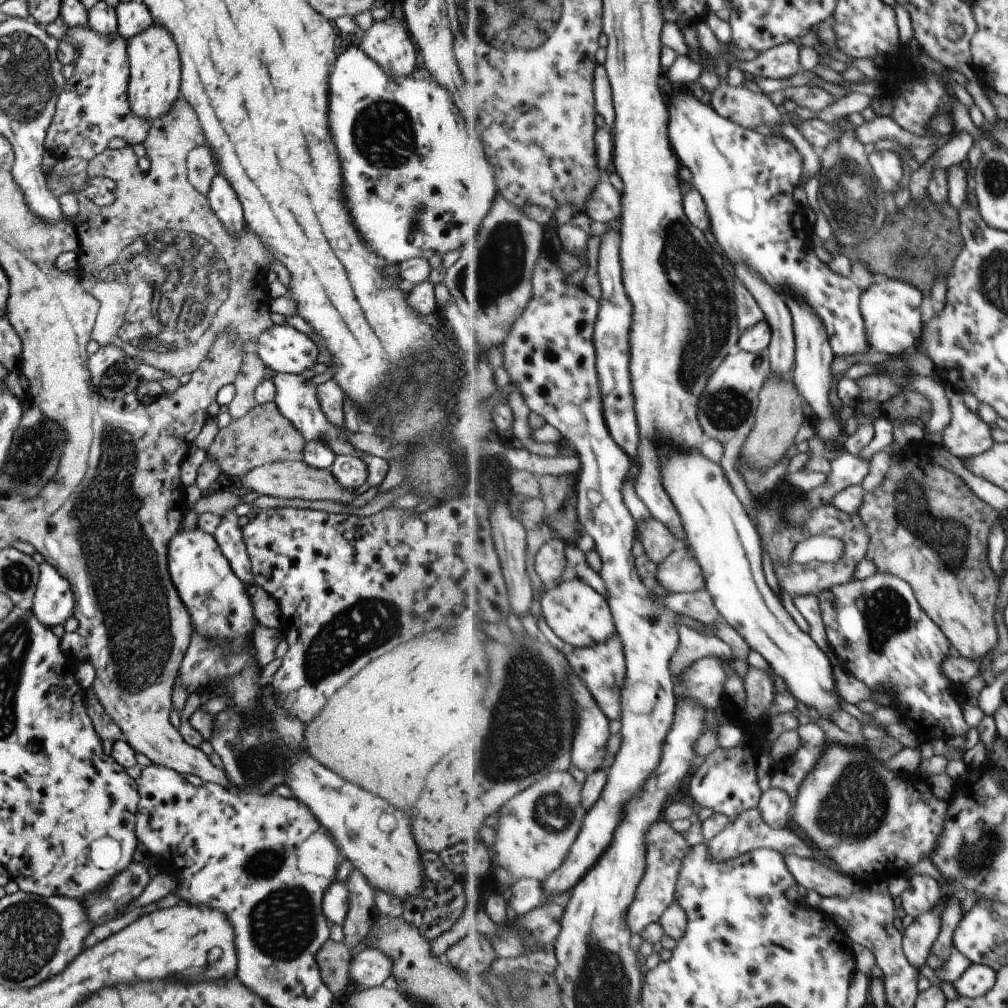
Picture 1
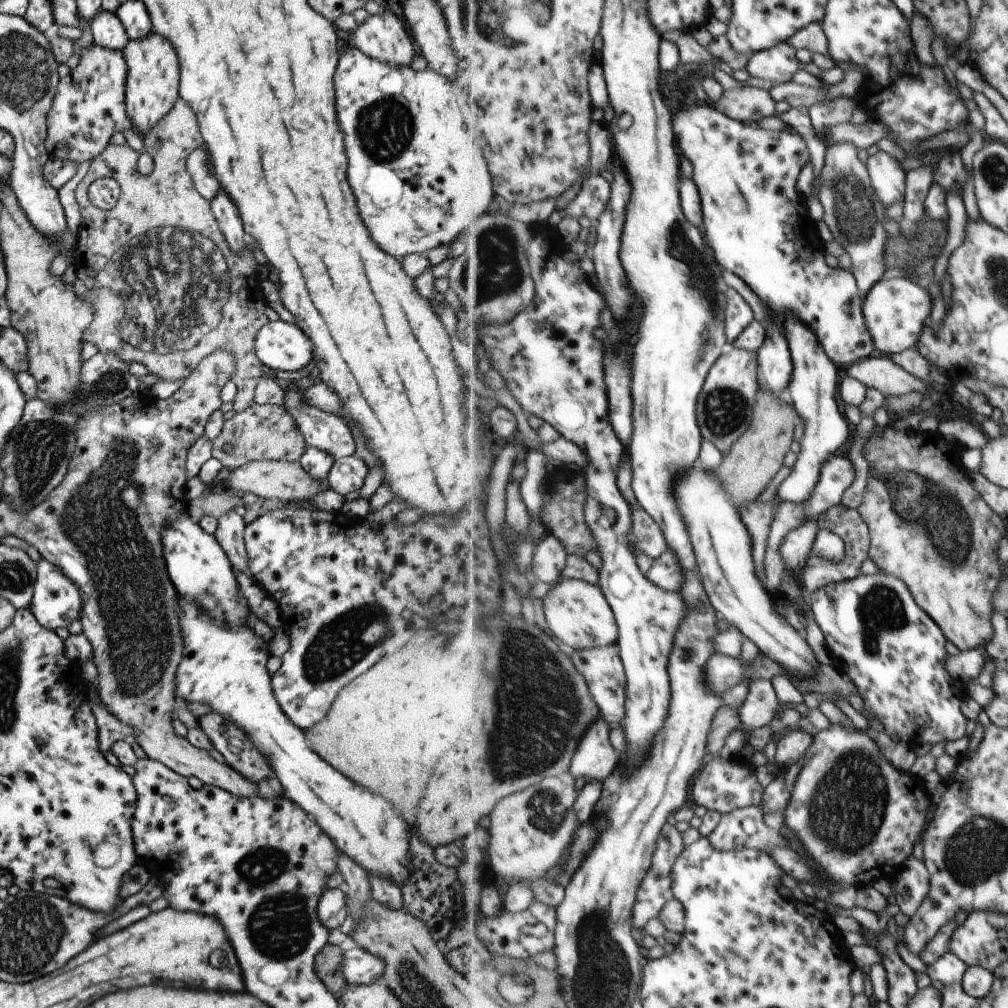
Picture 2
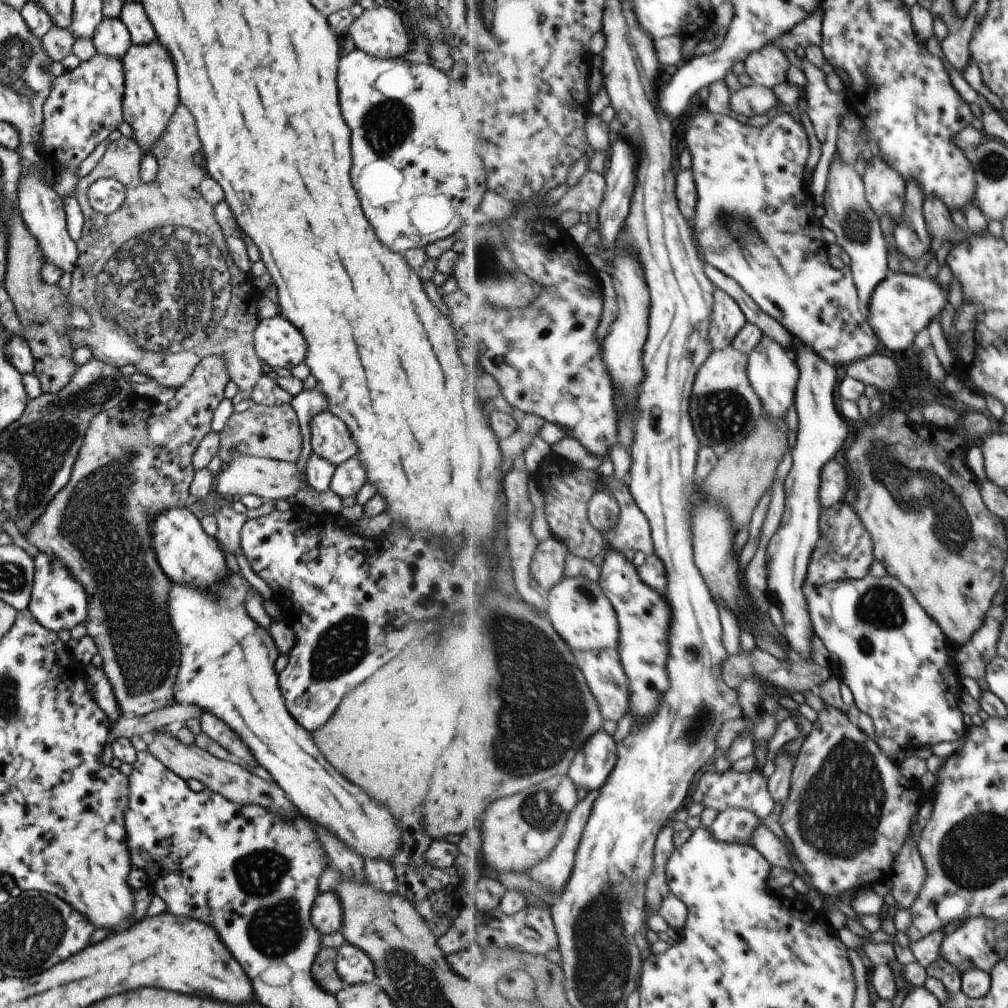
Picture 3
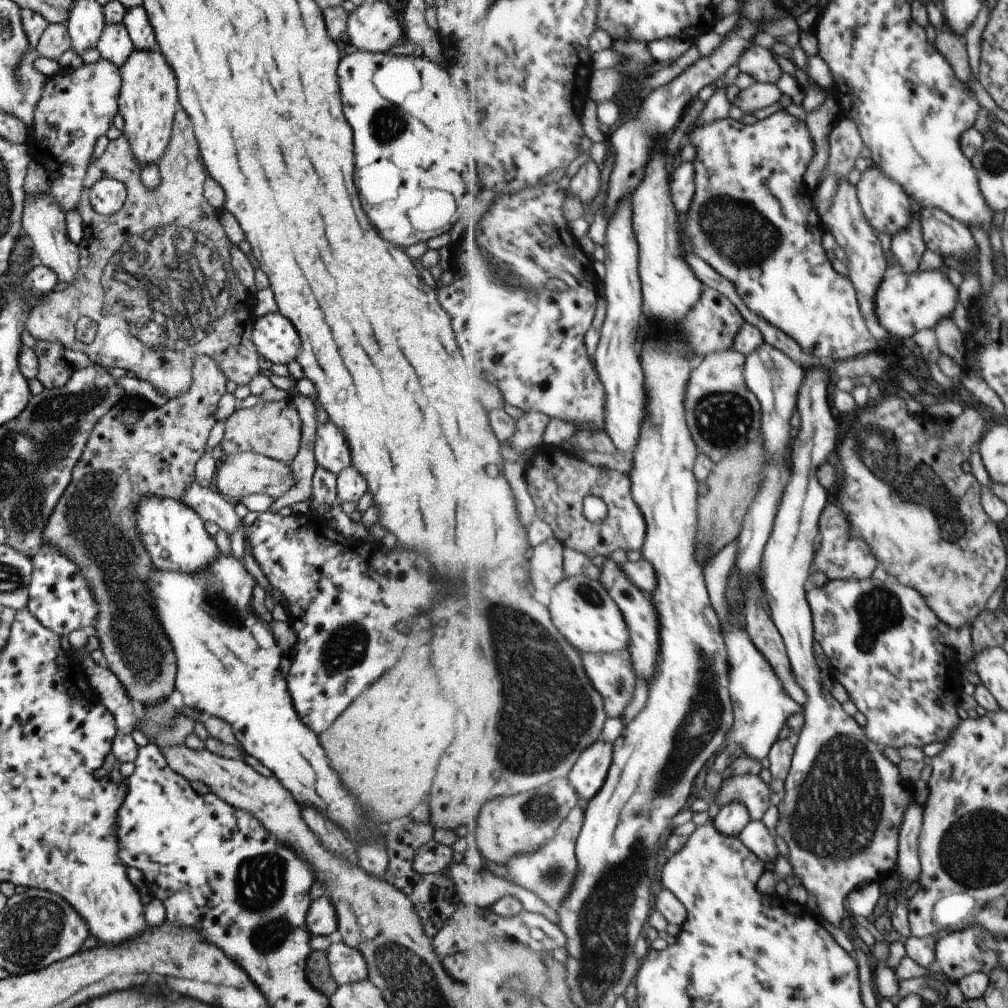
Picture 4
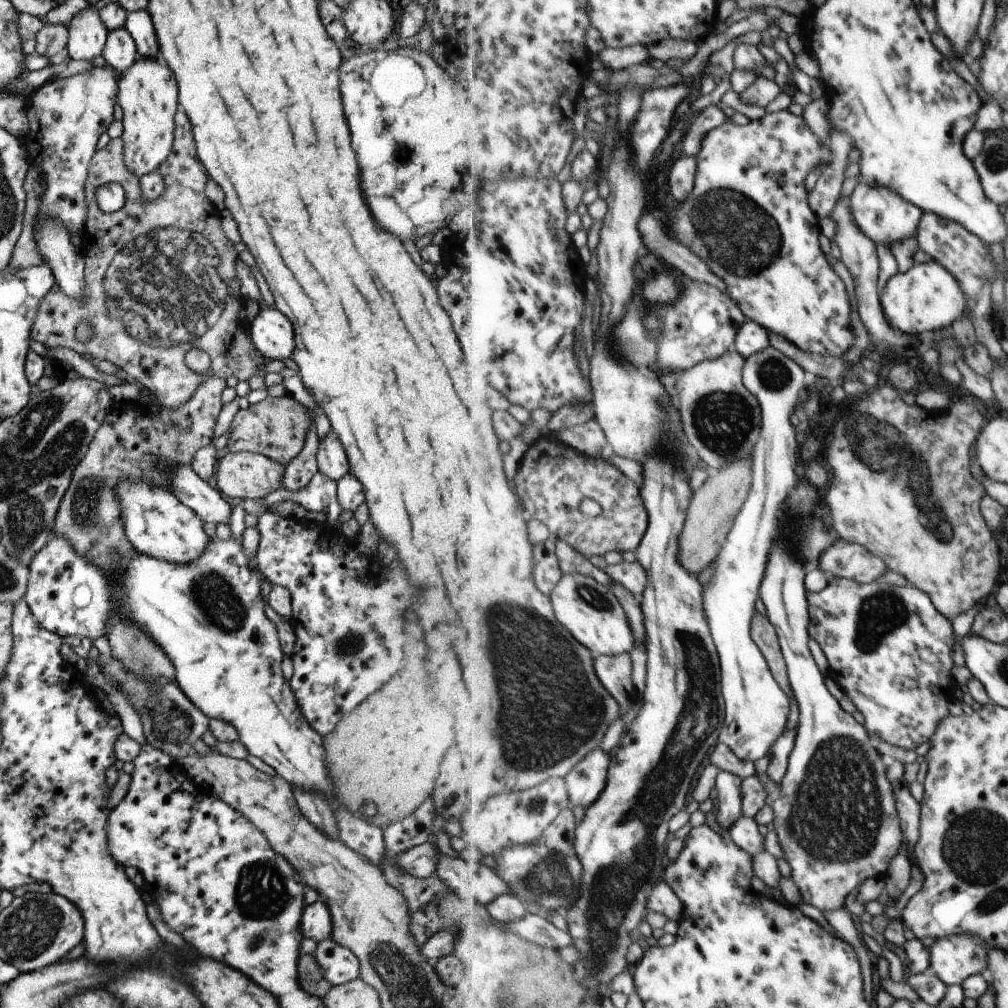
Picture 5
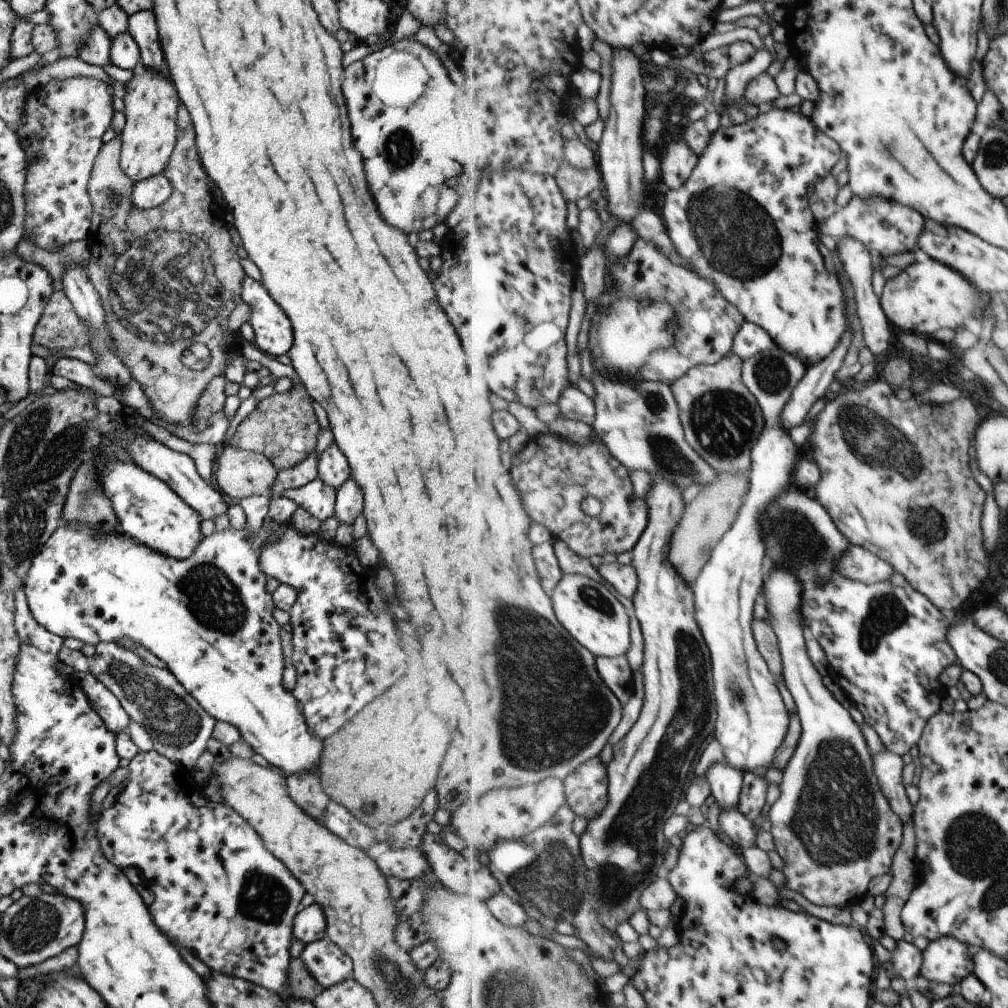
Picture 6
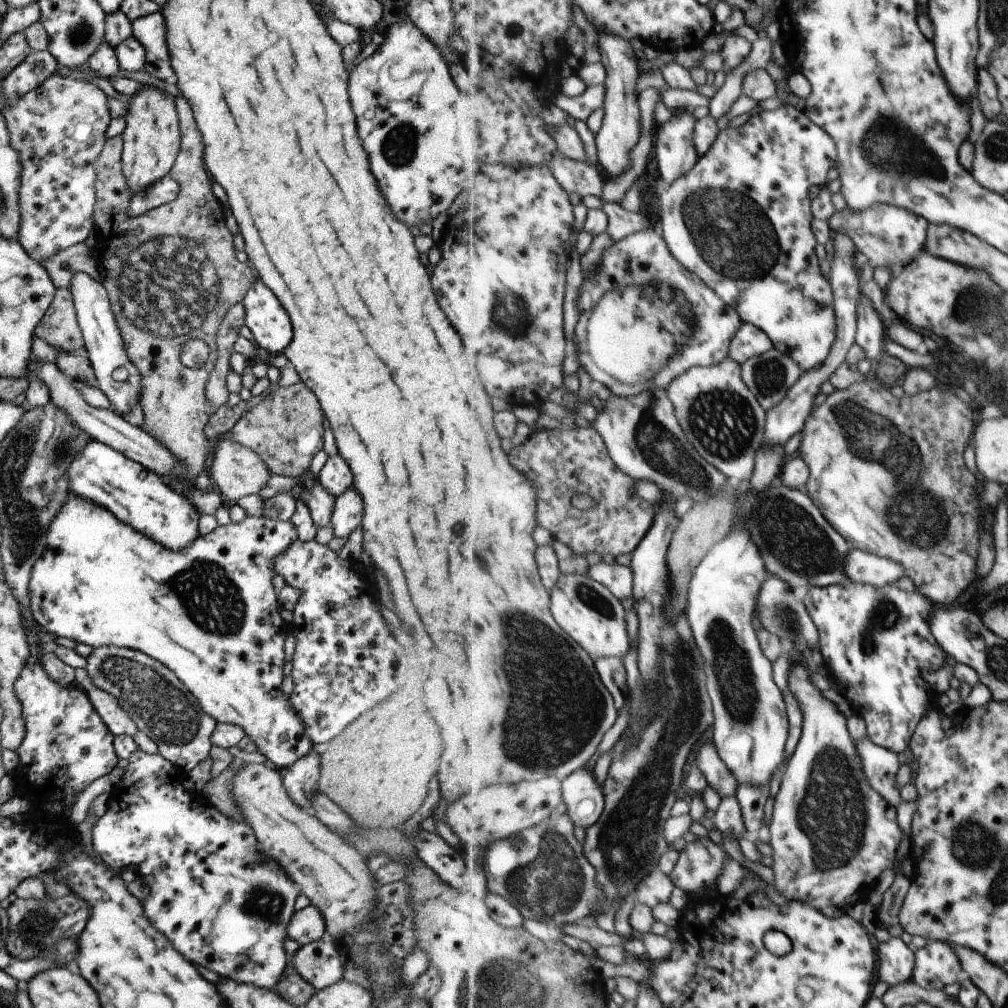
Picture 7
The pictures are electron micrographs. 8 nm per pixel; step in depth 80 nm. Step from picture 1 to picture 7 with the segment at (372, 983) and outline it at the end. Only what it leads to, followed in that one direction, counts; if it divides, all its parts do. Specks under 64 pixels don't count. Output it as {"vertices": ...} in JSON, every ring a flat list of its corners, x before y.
{"vertices":[[320,939,301,945,289,960,295,972,316,991,342,979,343,962,332,942]]}

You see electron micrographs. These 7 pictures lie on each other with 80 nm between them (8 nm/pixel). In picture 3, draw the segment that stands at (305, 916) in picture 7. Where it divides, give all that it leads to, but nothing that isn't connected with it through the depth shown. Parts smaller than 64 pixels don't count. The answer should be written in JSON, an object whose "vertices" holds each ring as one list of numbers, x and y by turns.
{"vertices":[[335,890,317,895,310,910,310,921,321,934,341,930,342,908]]}

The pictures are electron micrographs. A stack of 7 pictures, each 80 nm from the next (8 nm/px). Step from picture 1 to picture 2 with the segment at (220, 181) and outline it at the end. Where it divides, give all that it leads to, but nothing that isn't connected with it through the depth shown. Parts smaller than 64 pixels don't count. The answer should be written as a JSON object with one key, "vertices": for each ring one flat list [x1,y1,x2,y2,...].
{"vertices":[[219,188,213,198,209,200,212,215,215,217,218,229,222,232,228,247,238,253,245,248,247,236,239,220,239,212,229,200,227,193]]}

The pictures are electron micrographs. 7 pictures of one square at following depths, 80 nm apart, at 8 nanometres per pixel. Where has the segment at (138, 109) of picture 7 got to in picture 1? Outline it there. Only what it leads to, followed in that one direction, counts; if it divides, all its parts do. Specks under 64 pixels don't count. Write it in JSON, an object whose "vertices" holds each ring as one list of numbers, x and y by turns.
{"vertices":[[153,22,126,39,126,47,129,73,126,95,129,110,144,120,153,120,166,113,179,96,180,60,177,58,177,48,169,32]]}

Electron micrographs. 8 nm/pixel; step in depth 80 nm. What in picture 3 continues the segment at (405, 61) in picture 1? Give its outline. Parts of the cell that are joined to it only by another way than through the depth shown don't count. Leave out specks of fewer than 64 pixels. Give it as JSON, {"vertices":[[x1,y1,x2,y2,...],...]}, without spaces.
{"vertices":[[389,7,363,10,347,30,355,49,382,59,399,59,412,46,403,22]]}

